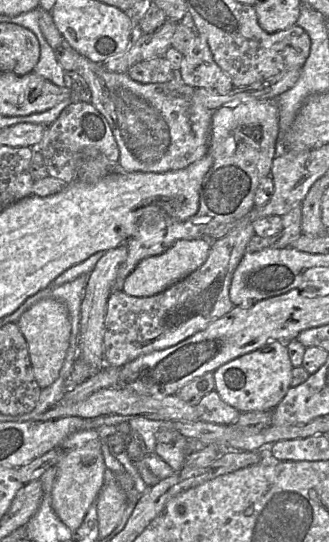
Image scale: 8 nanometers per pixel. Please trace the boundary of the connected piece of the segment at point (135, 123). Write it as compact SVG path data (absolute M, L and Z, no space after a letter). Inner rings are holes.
M62 40L62 48L67 50L72 56L74 57L75 61L75 72L78 73L90 91L90 103L104 116L107 120L116 143L119 148L119 159L118 163L120 166L120 170L123 170L128 173L132 172L153 172L153 173L164 173L168 171L175 171L180 170L183 168L188 167L193 162L197 161L198 159L202 158L206 155L209 151L209 136L210 136L210 128L211 128L211 119L214 111L207 109L198 99L196 95L196 89L189 85L186 85L181 77L180 77L180 70L175 71L176 76L168 82L165 83L149 83L149 84L142 84L139 82L134 81L129 77L127 73L115 73L108 71L102 63L94 63L87 59L86 57L82 56L78 52L76 52L73 48L69 46L69 44Z

